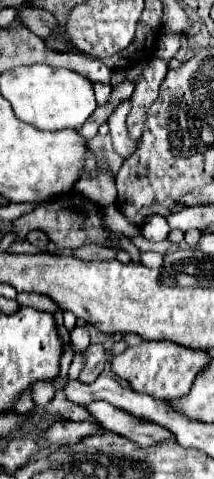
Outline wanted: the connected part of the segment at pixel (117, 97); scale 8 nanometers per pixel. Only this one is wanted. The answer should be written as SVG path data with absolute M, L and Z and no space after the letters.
M124 81L112 90L108 103L111 103L112 105L117 105L121 101L129 99L133 94L134 89L135 84L130 81Z

